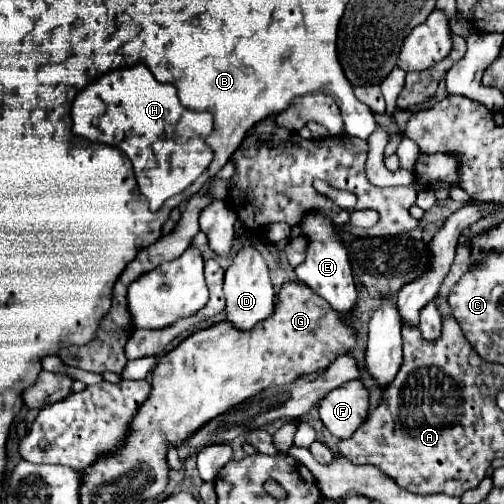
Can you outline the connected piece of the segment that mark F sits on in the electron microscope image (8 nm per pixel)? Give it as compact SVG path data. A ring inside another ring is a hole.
M358 379L332 389L318 401L322 423L338 439L348 439L364 423L368 407L368 391Z

